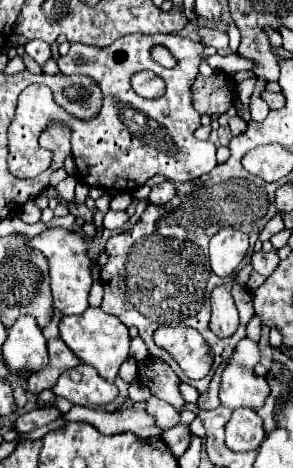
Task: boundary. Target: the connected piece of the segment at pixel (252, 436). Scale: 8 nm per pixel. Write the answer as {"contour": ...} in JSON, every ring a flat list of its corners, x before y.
{"contour":[[236,409,226,425,226,445,232,451,258,451,264,441,262,419,254,409]]}

